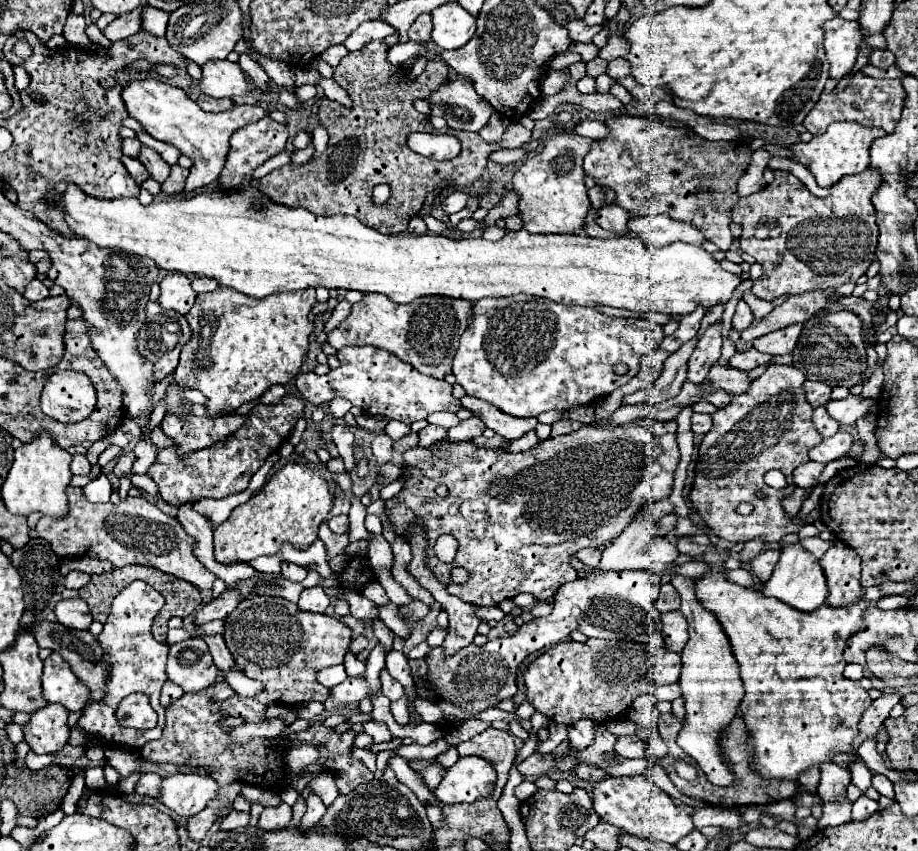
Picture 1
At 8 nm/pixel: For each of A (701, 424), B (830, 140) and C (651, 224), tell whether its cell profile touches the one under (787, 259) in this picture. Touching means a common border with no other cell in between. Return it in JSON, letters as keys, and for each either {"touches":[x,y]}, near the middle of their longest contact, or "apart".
{"A":"apart","B":{"touches":[849,174]},"C":"apart"}

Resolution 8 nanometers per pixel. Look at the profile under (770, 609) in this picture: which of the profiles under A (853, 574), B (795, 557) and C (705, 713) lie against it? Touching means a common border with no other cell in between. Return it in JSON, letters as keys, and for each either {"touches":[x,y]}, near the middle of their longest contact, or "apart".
{"A":{"touches":[843,607]},"B":{"touches":[790,605]},"C":{"touches":[728,640]}}

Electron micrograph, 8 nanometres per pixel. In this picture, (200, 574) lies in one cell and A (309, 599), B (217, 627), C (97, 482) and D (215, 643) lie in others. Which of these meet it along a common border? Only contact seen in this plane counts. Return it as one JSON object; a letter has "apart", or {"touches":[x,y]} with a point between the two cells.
{"A":"apart","B":"apart","C":{"touches":[89,500]},"D":"apart"}

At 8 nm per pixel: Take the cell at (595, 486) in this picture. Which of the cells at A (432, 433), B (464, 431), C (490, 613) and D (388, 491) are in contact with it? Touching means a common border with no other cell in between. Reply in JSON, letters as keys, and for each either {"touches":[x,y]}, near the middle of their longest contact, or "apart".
{"A":{"touches":[429,446]},"B":{"touches":[458,441]},"C":{"touches":[488,605]},"D":{"touches":[404,483]}}

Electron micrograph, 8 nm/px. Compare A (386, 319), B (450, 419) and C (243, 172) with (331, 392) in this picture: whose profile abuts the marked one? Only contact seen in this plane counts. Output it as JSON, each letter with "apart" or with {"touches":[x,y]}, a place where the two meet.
{"A":{"touches":[396,356]},"B":{"touches":[442,411]},"C":"apart"}

